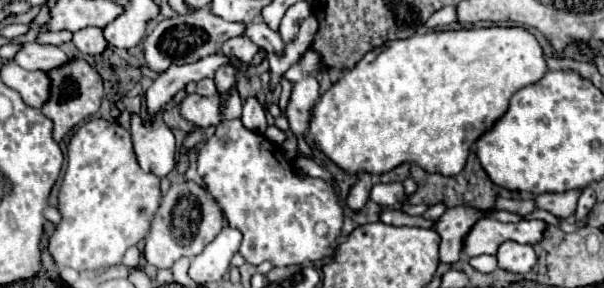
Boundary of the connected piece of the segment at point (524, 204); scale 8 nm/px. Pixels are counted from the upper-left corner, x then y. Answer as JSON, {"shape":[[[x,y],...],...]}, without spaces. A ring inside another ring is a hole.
{"shape":[[[495,196],[495,204],[493,204],[491,212],[497,212],[497,210],[507,210],[507,212],[525,216],[525,214],[531,214],[535,210],[535,204],[533,204],[531,198],[529,200],[513,200],[513,198]]]}

